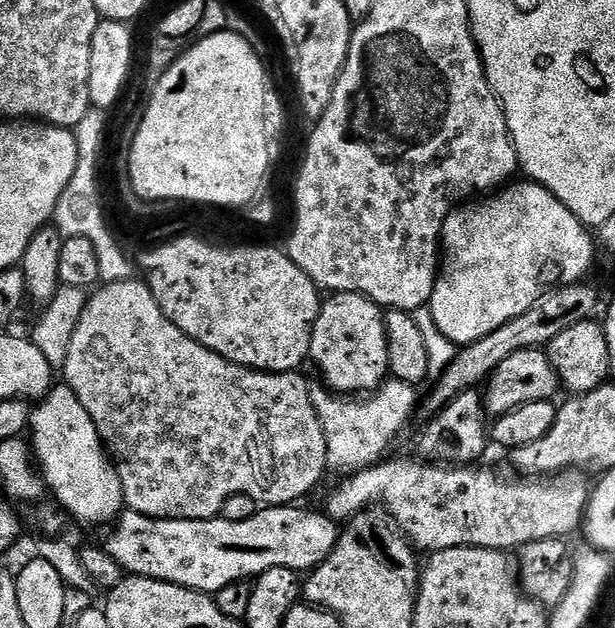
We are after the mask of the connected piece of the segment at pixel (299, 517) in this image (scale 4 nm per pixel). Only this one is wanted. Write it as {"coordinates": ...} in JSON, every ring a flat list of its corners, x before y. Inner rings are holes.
{"coordinates":[[268,506,245,520,210,520,190,519,154,519,140,512,125,511,117,521,110,543,105,543,105,550,120,569,129,575,150,577,154,580,168,581,171,584,192,588,196,592,217,594,223,588,244,580,247,576,257,578,274,567,286,567,295,570,311,570,328,557,330,539,328,532,335,533,337,521,320,512,307,512,304,506]]}

